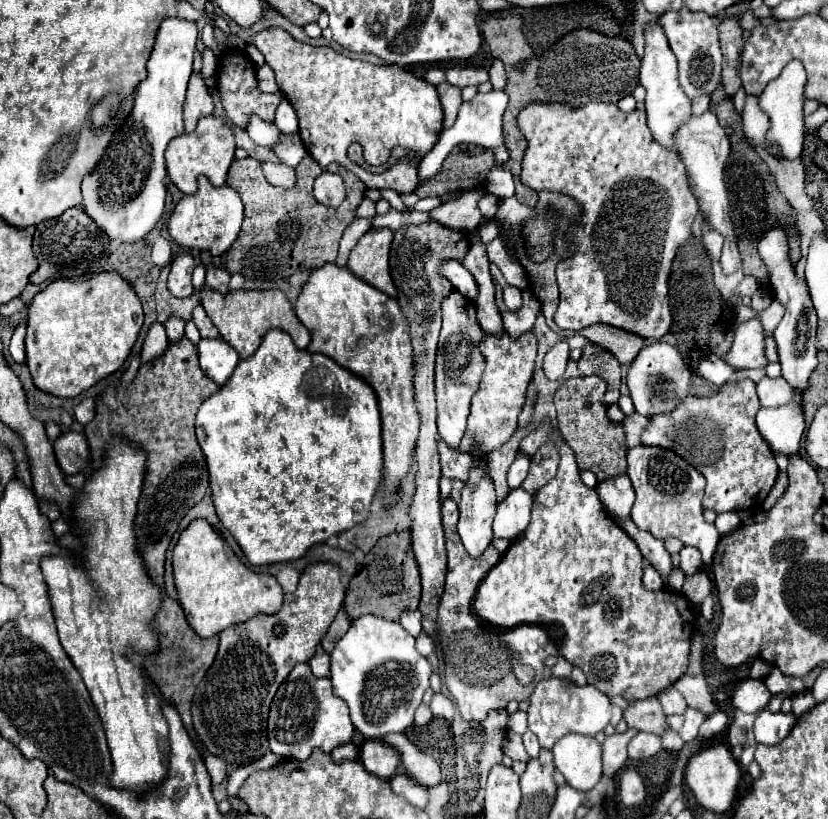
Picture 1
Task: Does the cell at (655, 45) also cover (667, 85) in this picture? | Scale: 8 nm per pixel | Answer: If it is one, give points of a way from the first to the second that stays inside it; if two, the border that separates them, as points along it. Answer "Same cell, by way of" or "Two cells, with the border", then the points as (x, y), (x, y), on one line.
Same cell, by way of (663, 63)

